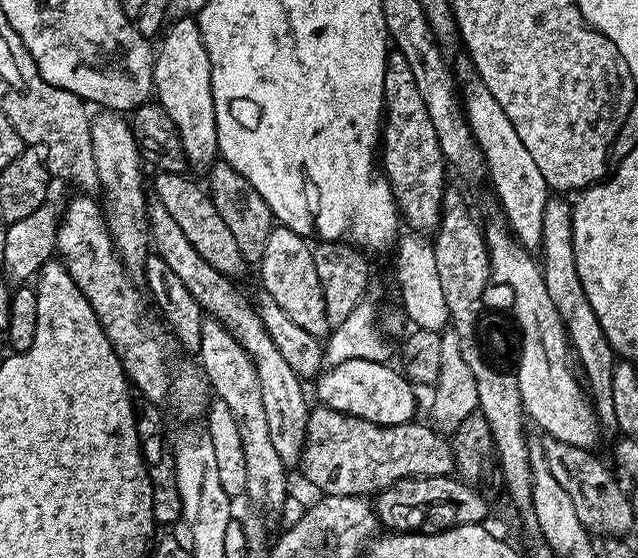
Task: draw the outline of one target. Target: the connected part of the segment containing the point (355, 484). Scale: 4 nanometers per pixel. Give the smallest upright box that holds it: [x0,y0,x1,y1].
[299,407,453,497]

